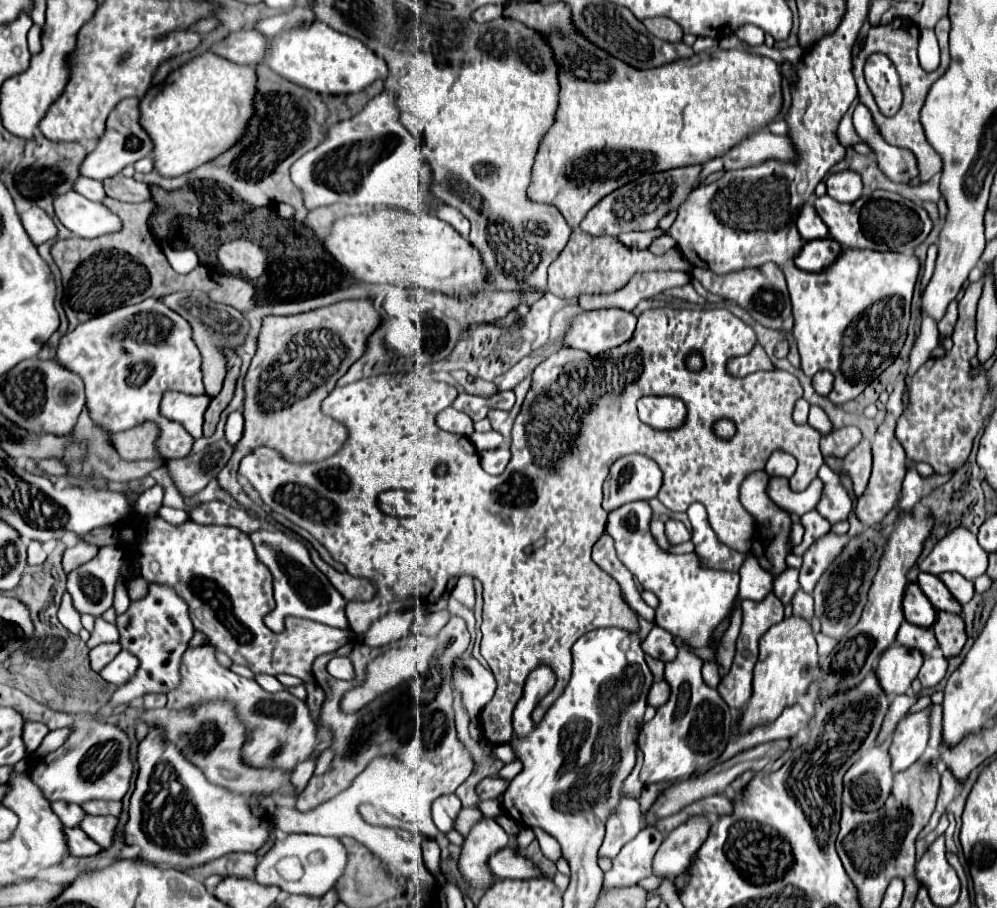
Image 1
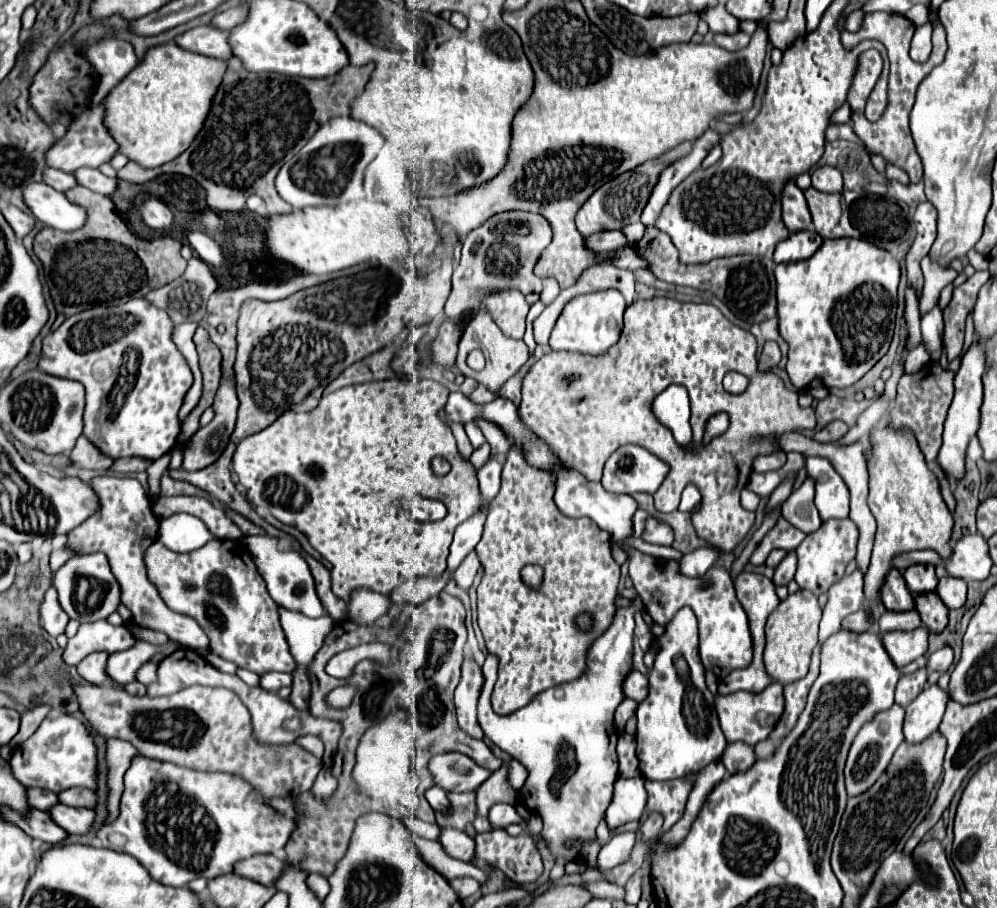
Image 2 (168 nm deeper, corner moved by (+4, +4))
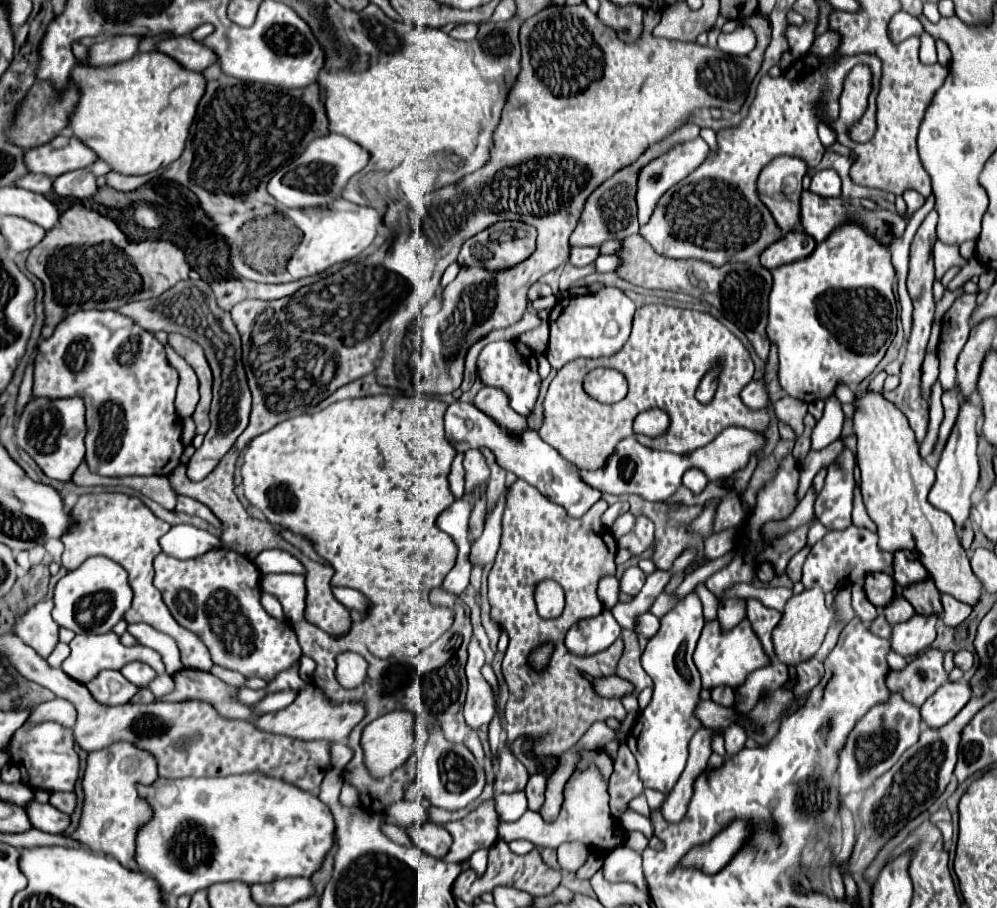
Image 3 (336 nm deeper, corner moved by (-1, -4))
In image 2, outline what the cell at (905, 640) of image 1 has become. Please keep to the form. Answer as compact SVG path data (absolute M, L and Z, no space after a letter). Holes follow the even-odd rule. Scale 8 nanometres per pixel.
M885 611L879 617L879 629L881 633L889 633L889 631L915 631L919 629L923 623L917 615L917 611L903 611L903 613L895 613L895 611Z

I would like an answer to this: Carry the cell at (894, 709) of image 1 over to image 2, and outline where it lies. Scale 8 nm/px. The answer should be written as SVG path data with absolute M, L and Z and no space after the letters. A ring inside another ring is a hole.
M921 667L919 671L911 673L911 675L903 675L897 683L897 691L895 691L895 703L901 707L907 707L923 689L927 683L927 671L925 667Z

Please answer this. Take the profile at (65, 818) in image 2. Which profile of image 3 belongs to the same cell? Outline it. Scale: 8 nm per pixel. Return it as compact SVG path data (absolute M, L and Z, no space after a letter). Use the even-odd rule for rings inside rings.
M32 799L26 807L24 807L30 823L34 829L40 829L44 833L56 833L62 835L64 829L70 823L70 817L66 813L60 813L58 809L50 807L50 803L38 803L36 799Z

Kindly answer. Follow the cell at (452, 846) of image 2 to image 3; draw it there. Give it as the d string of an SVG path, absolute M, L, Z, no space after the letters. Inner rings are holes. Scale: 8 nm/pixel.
M424 821L424 823L404 827L404 831L408 833L408 837L414 841L418 849L422 849L432 857L444 855L450 849L450 833L436 823Z

